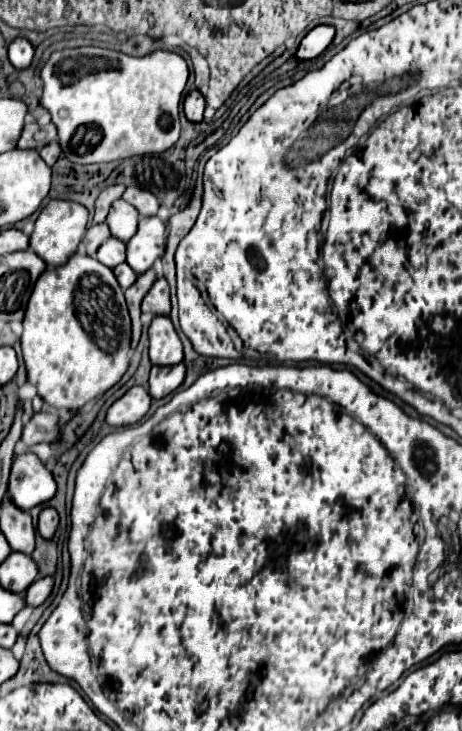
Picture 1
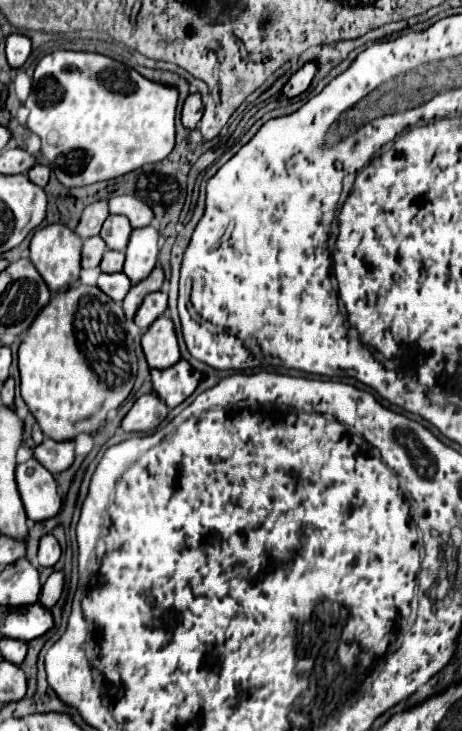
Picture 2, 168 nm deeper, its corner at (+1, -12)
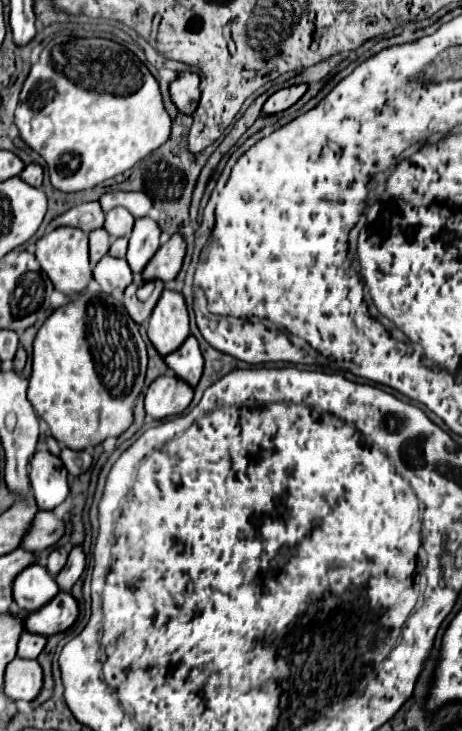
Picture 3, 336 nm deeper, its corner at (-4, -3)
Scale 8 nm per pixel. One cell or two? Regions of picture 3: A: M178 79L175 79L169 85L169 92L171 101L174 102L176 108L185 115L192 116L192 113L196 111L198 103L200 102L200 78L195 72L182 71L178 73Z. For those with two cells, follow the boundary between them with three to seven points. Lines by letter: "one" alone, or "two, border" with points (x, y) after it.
A: one

